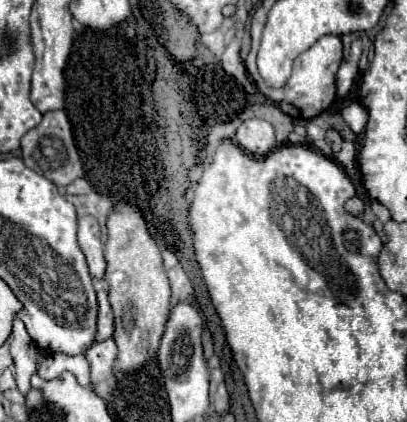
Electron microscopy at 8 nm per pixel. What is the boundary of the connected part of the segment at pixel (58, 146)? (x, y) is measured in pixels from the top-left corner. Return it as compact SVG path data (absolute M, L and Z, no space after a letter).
M63 111L45 113L43 121L21 139L21 151L23 151L25 165L29 169L37 171L39 175L47 177L49 181L53 181L57 187L65 187L83 175L83 165L81 165L79 153L75 149L71 123Z

